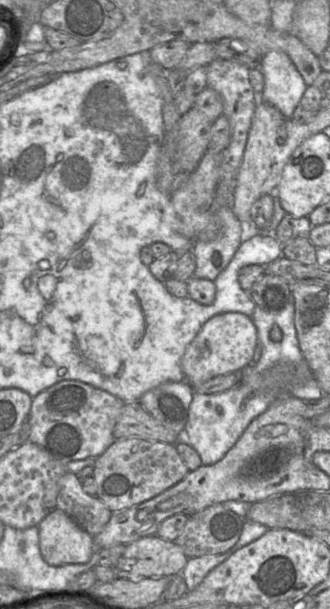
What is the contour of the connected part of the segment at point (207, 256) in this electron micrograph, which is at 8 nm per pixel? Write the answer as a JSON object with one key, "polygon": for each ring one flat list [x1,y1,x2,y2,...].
{"polygon":[[231,206,222,207,218,217,220,230,216,239,196,242,192,247,196,260,193,277,212,282,227,267,243,241,243,225,233,214]]}

